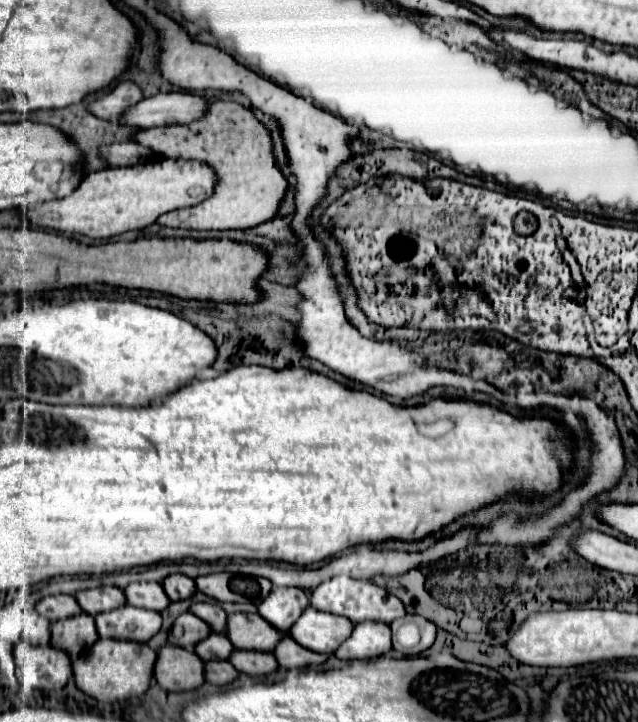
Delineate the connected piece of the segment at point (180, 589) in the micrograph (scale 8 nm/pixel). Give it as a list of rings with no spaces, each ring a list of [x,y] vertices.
[[[171,574],[167,576],[163,582],[161,582],[165,594],[171,598],[171,600],[183,600],[183,598],[189,598],[193,592],[195,592],[195,582],[193,578],[185,576],[185,574]]]

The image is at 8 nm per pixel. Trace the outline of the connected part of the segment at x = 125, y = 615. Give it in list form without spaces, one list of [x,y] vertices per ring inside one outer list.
[[[121,606],[117,610],[109,610],[95,616],[97,634],[101,638],[121,638],[121,640],[137,640],[147,642],[161,628],[161,616],[153,610]]]

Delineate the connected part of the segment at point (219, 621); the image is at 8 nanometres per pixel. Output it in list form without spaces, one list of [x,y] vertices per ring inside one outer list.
[[[195,602],[191,604],[191,612],[195,616],[199,616],[201,620],[205,620],[213,632],[225,632],[225,610],[219,604],[211,604],[211,602]]]

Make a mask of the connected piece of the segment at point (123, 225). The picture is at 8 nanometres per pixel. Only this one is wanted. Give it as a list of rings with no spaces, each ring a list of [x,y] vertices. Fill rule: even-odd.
[[[159,158],[137,166],[89,172],[83,176],[83,184],[79,190],[25,208],[21,210],[21,218],[29,220],[33,228],[41,226],[65,234],[85,236],[91,240],[103,240],[129,230],[141,230],[153,224],[157,216],[165,212],[199,204],[201,200],[211,196],[213,184],[215,174],[207,164],[201,164],[197,160]]]

